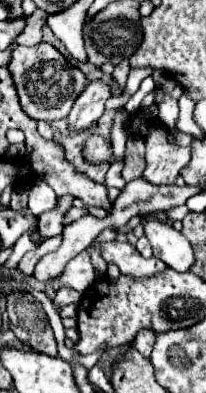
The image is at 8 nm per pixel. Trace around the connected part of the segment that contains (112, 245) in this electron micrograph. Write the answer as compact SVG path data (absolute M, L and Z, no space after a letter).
M103 242L99 244L101 246L101 256L107 264L115 264L119 266L121 274L127 274L127 276L135 276L135 278L141 278L141 276L153 276L157 272L163 272L167 270L167 266L157 260L157 258L143 258L129 242Z

